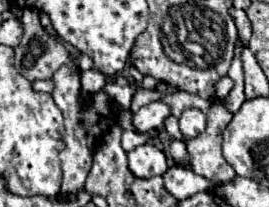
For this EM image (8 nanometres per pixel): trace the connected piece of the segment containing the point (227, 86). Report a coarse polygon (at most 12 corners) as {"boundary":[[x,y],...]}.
{"boundary":[[230,76],[218,80],[214,88],[214,98],[224,100],[234,88]]}

